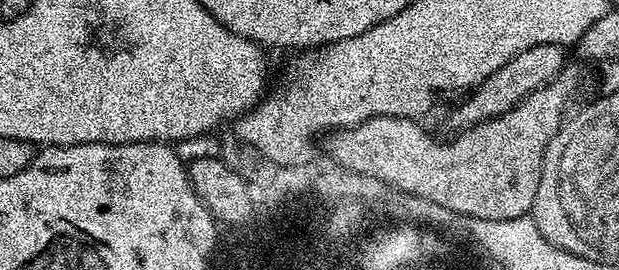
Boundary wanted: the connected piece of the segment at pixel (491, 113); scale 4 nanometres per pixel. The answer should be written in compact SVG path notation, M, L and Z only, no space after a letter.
M545 44L544 46L532 46L521 54L516 54L496 70L496 74L488 74L484 82L469 93L470 96L463 104L458 104L450 112L450 124L454 130L470 128L485 120L496 118L508 110L516 107L528 94L540 90L548 82L552 82L560 74L560 70L566 67L568 57L567 49L560 44Z

